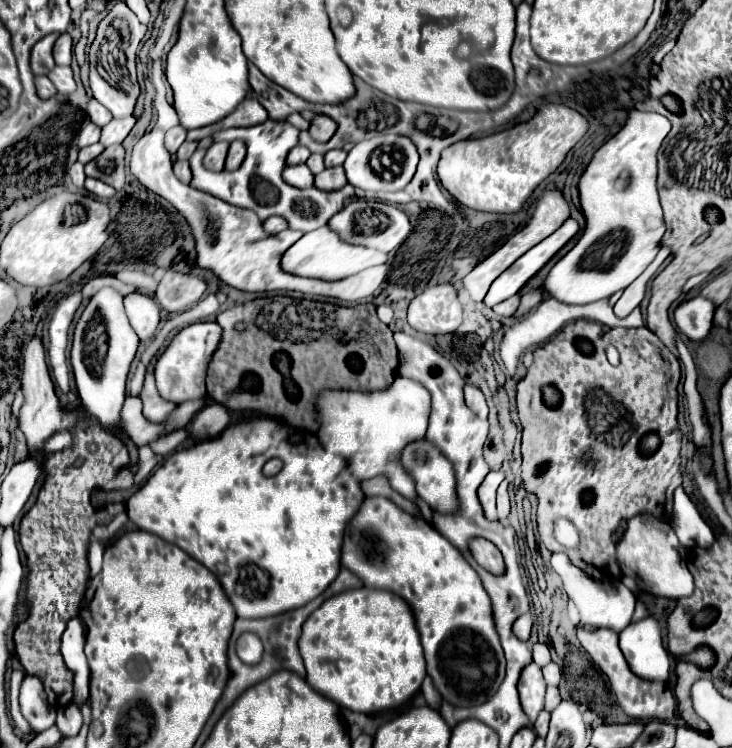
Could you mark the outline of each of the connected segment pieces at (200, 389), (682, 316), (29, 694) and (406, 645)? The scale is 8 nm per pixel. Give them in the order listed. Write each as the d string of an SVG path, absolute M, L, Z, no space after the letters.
M197 322L187 328L183 328L169 348L159 356L157 366L155 366L155 378L157 378L157 388L163 400L181 404L187 400L195 400L205 396L205 376L207 376L207 366L211 362L213 352L217 350L219 342L223 336L223 328L217 322Z
M695 296L691 300L685 300L675 310L675 324L681 334L685 334L689 340L703 340L713 322L715 306L711 300L701 300L701 296Z
M25 676L19 690L21 712L31 724L33 732L43 732L55 724L55 708L47 702L47 694L37 676Z
M353 588L345 590L325 604L321 604L303 624L303 634L299 638L301 658L307 668L307 682L313 690L327 696L339 706L345 706L353 712L381 712L393 706L405 704L413 694L419 692L425 678L425 656L421 638L415 626L415 616L409 604L395 596L393 592L375 590L375 588Z

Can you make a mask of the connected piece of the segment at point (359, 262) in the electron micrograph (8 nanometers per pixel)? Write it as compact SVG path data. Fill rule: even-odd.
M327 226L317 228L313 232L307 232L303 238L299 238L281 258L281 268L289 274L295 276L303 276L303 278L319 278L319 280L341 280L347 276L353 276L369 266L377 266L383 264L387 260L387 256L383 252L377 250L369 250L363 246L353 246L353 244L345 244L341 242L341 238L329 230Z

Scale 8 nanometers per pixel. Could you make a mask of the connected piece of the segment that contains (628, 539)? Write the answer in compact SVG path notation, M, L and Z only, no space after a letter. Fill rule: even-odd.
M639 514L635 518L631 518L627 522L627 530L621 538L621 542L617 544L617 560L619 560L619 566L623 570L625 576L633 576L649 594L655 594L655 596L663 596L663 598L673 598L673 600L679 600L679 598L685 598L685 596L691 596L693 594L693 576L681 556L681 542L679 538L673 534L673 528L649 514Z

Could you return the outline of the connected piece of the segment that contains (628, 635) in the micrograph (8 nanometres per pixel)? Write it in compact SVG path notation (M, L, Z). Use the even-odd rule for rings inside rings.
M653 616L631 622L619 634L619 646L631 666L631 670L645 680L669 678L669 654L663 646L661 626Z

